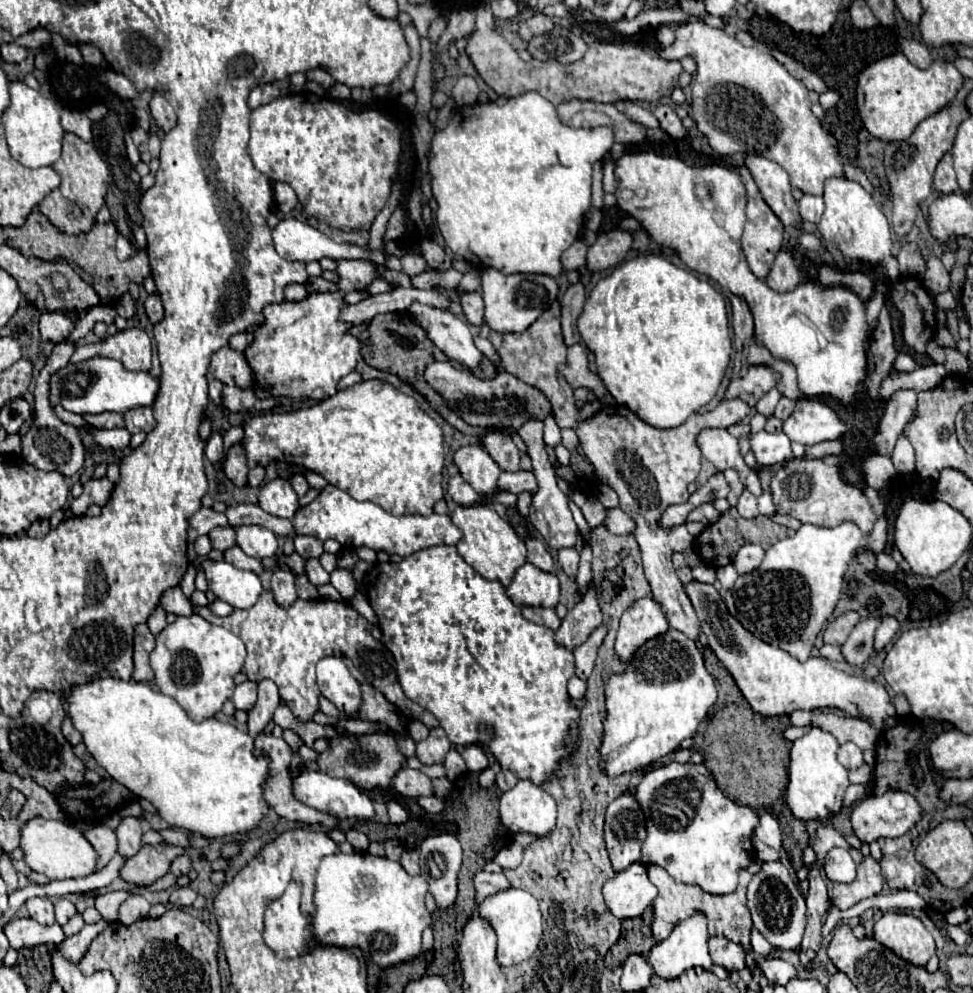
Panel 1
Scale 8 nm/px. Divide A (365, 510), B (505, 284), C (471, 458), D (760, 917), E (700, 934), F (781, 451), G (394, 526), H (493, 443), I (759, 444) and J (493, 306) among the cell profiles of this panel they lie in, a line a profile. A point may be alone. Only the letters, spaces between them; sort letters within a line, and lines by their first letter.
A G
B J
C
D
E
F I
H

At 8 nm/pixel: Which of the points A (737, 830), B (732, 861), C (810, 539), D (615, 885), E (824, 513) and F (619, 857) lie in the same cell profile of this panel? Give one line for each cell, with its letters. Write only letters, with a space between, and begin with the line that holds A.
A B
C
D
E
F

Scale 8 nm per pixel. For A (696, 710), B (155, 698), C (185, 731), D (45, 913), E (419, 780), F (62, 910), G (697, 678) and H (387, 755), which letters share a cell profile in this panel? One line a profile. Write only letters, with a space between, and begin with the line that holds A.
A G
B C
D
E
F
H

